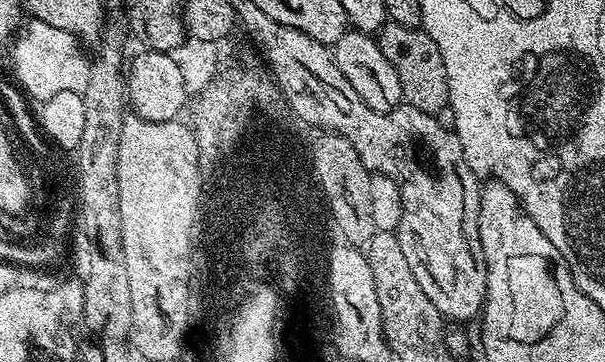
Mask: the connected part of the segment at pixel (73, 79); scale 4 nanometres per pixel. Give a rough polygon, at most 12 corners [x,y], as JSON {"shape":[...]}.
{"shape":[[36,19],[17,48],[42,102],[84,94],[90,61],[73,34]]}

